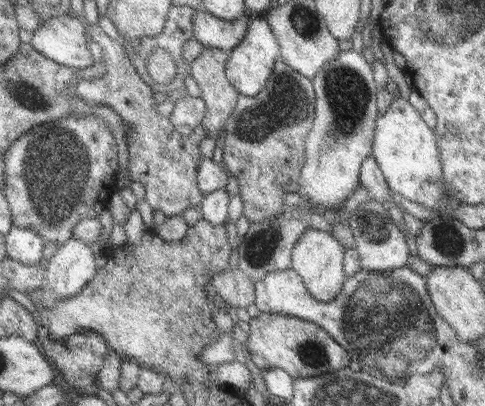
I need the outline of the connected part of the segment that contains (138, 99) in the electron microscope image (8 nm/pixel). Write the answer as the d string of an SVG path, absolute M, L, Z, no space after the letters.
M89 24L87 26L91 40L99 43L103 47L103 60L105 62L106 72L101 78L81 80L75 87L76 94L85 102L85 104L106 105L117 117L120 117L128 129L126 136L129 152L129 176L131 180L140 182L146 189L146 201L153 207L156 212L163 212L167 217L182 215L185 210L200 206L206 195L198 184L197 171L202 160L199 152L199 143L205 140L206 131L202 124L196 128L196 132L189 137L182 136L171 124L169 117L163 114L157 114L155 96L153 90L148 86L148 80L139 75L135 64L129 60L121 40L111 40L101 29L99 24Z

